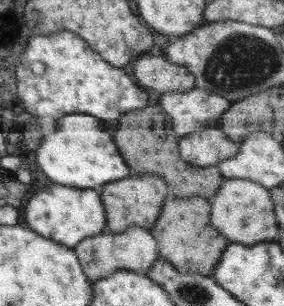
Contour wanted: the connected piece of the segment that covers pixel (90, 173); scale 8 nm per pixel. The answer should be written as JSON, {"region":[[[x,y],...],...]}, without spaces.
{"region":[[[84,113],[65,115],[63,119],[56,121],[56,130],[42,137],[42,143],[35,153],[36,163],[52,182],[72,188],[99,190],[112,181],[131,175],[124,157],[115,144],[113,126]]]}

